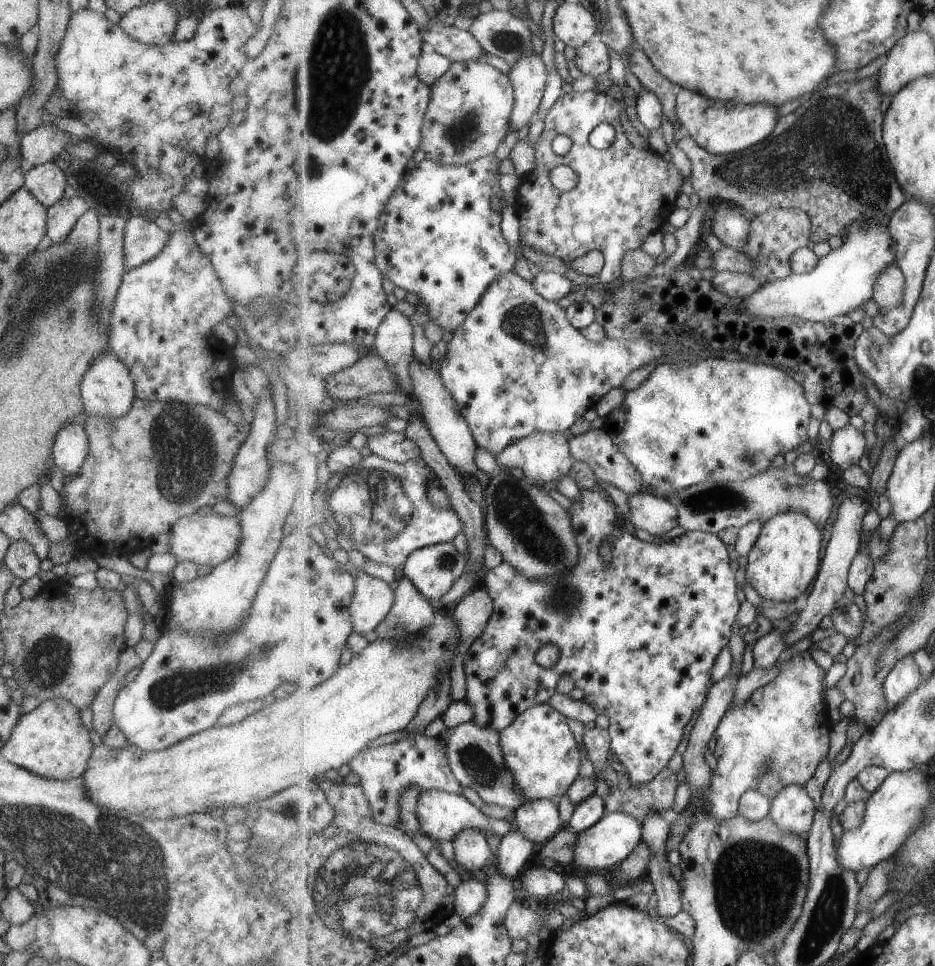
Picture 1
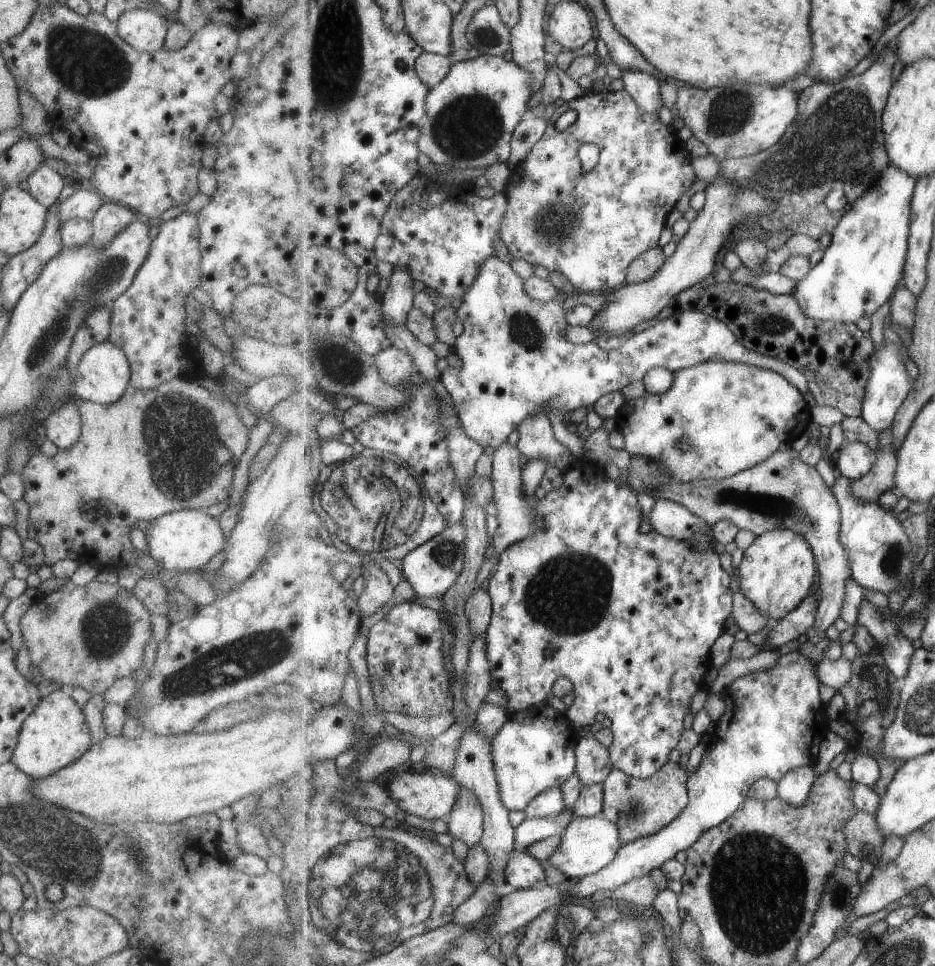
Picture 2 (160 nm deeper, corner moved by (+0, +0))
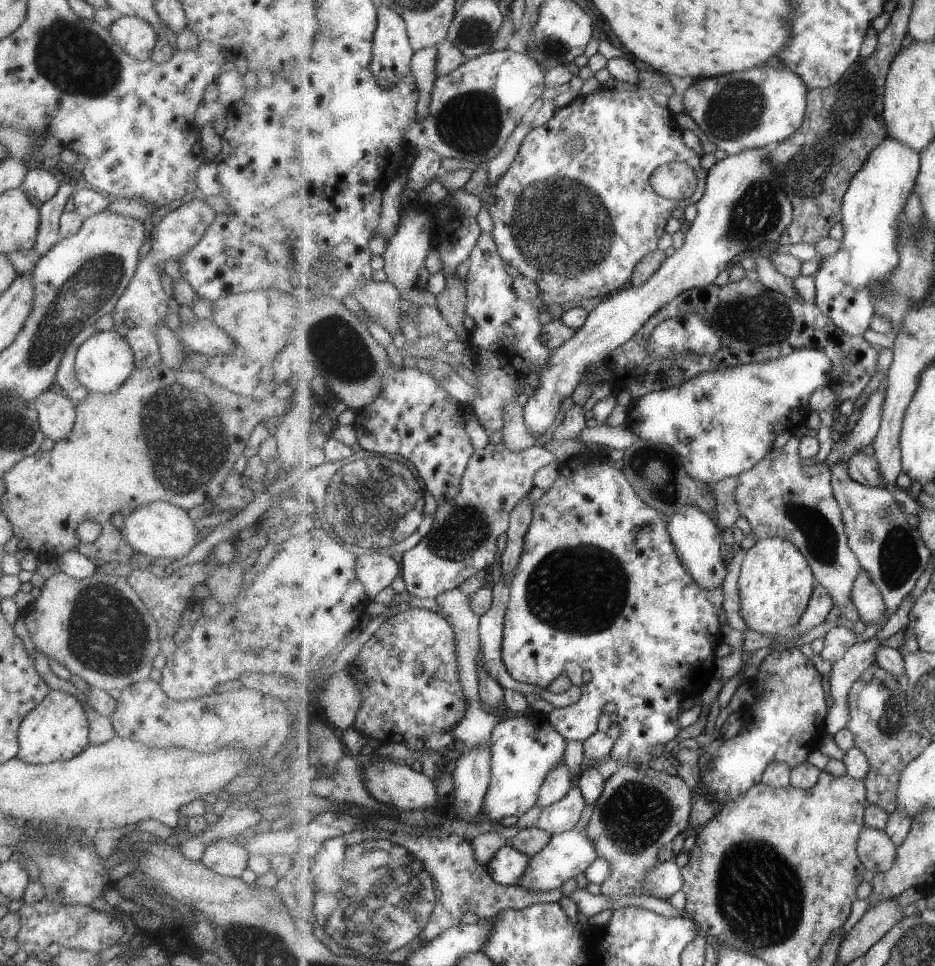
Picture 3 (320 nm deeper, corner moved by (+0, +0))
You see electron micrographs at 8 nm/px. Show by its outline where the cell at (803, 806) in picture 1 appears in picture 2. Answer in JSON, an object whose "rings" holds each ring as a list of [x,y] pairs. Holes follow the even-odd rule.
{"rings":[[[814,765],[796,768],[778,782],[778,795],[795,806],[805,804],[815,780]]]}

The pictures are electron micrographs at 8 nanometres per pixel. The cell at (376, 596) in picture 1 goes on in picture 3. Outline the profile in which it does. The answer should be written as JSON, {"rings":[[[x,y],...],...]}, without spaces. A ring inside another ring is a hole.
{"rings":[[[370,550],[359,555],[356,568],[371,600],[401,574],[401,566],[386,550]]]}

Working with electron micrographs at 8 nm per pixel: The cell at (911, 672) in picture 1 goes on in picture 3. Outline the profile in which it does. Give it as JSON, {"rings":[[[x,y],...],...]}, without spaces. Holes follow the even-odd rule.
{"rings":[[[862,568],[858,580],[854,582],[853,600],[858,606],[862,621],[873,622],[879,620],[886,613],[886,602],[879,586],[873,582],[871,575]]]}

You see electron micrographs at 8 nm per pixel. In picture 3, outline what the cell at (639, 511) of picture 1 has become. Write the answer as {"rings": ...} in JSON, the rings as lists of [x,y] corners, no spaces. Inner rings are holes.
{"rings":[[[682,507],[670,517],[668,527],[671,538],[678,548],[685,566],[689,567],[695,578],[707,589],[721,587],[729,574],[728,568],[725,568],[725,562],[721,558],[722,529],[718,528],[711,516],[697,507]]]}

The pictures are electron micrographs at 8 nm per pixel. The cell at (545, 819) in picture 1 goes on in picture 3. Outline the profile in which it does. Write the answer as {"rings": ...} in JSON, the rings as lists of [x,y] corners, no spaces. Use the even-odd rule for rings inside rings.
{"rings":[[[565,758],[550,768],[536,802],[541,810],[554,805],[558,800],[567,796],[567,793],[572,789],[571,774],[572,768]]]}

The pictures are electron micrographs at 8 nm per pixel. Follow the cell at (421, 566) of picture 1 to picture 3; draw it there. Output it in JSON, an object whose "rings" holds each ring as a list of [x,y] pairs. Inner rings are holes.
{"rings":[[[540,443],[524,451],[514,453],[505,448],[502,452],[483,447],[471,457],[462,480],[462,490],[454,499],[440,501],[434,514],[434,526],[430,533],[402,557],[402,578],[407,591],[419,598],[437,598],[475,575],[487,575],[497,556],[497,538],[510,529],[510,516],[515,507],[533,490],[535,473],[555,459]]]}

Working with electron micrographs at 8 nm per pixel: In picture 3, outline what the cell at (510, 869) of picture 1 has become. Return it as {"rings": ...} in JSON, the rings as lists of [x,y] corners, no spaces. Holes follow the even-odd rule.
{"rings":[[[580,786],[573,787],[565,798],[544,808],[533,827],[558,835],[570,831],[589,811],[590,806],[583,789]]]}

